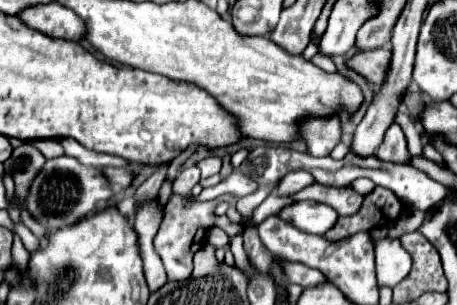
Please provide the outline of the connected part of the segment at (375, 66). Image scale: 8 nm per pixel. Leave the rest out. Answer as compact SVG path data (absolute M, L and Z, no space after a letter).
M376 48L376 52L358 52L354 54L346 66L366 78L368 82L380 86L384 82L390 60L390 48Z

